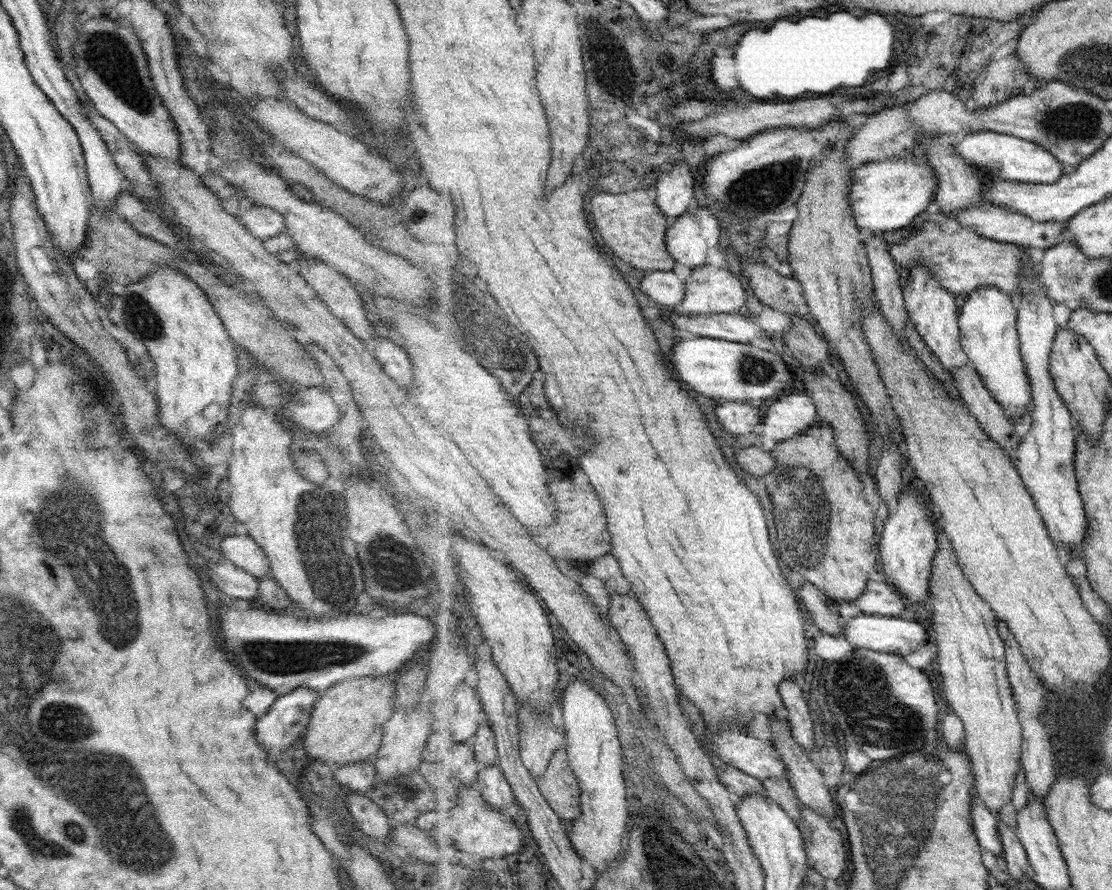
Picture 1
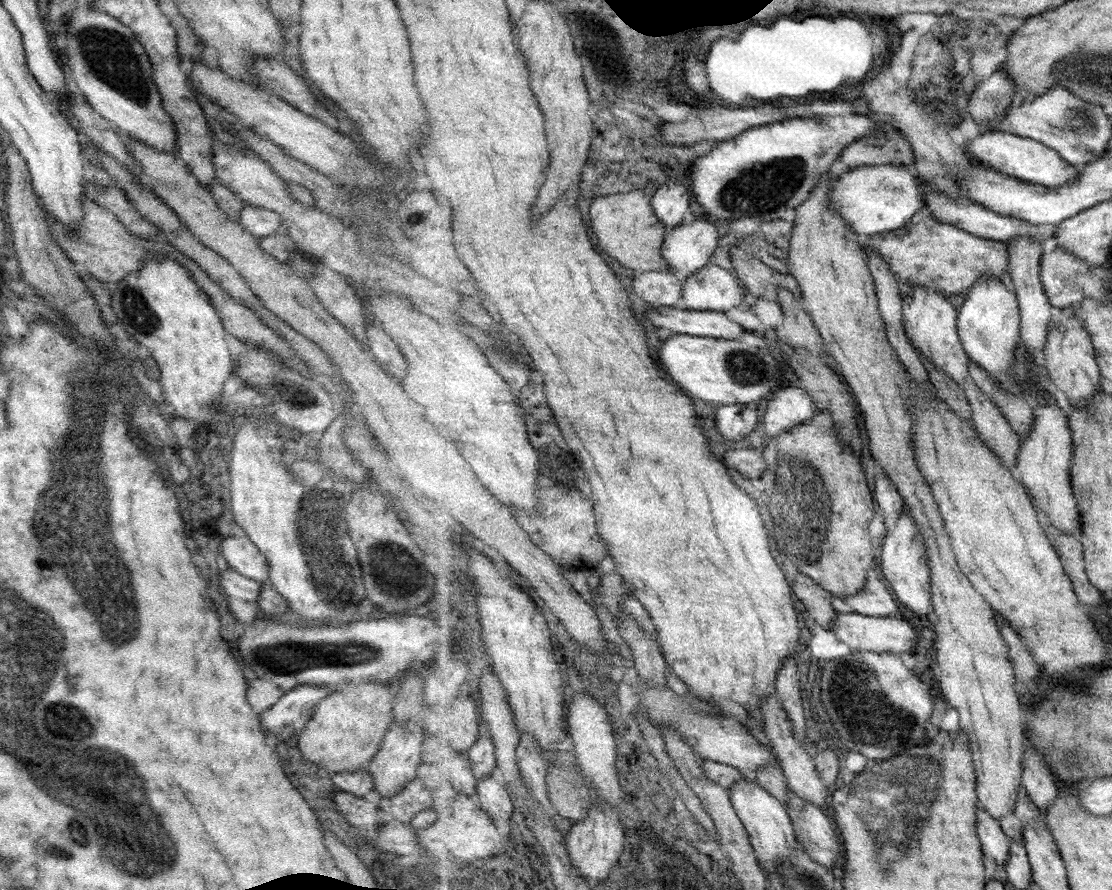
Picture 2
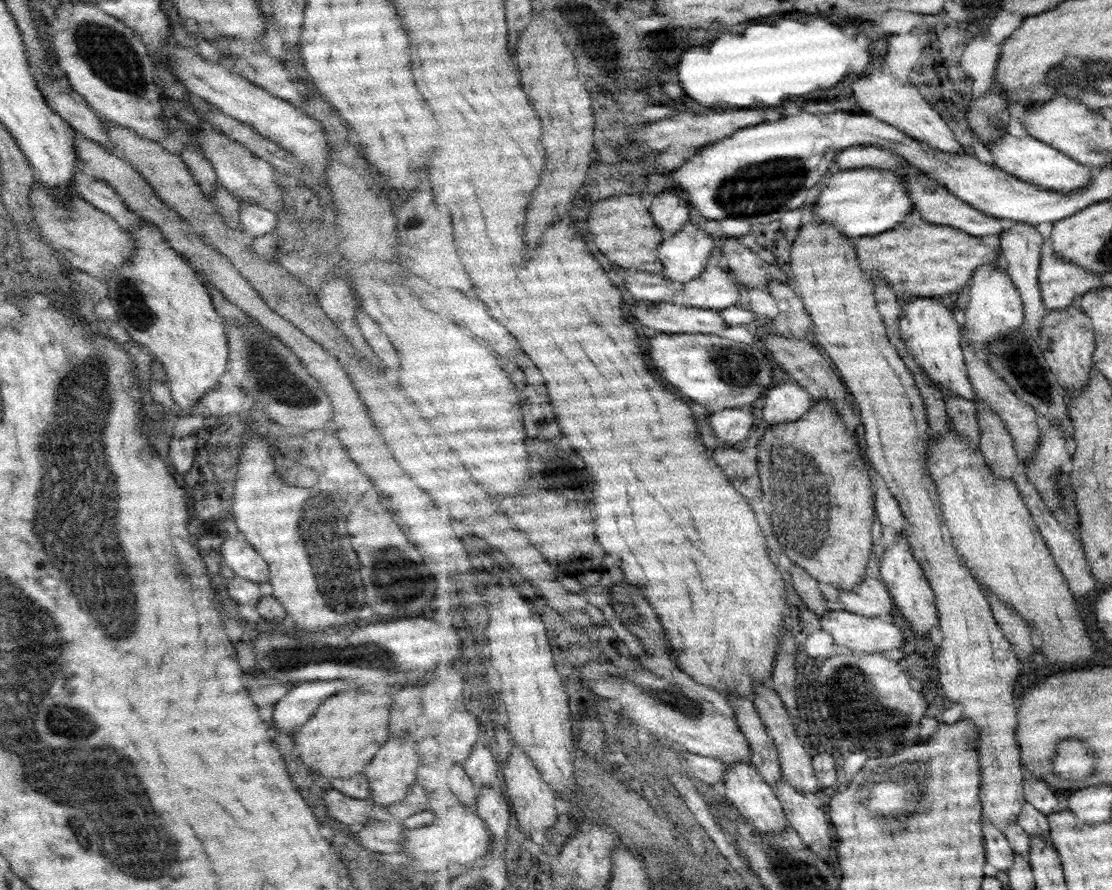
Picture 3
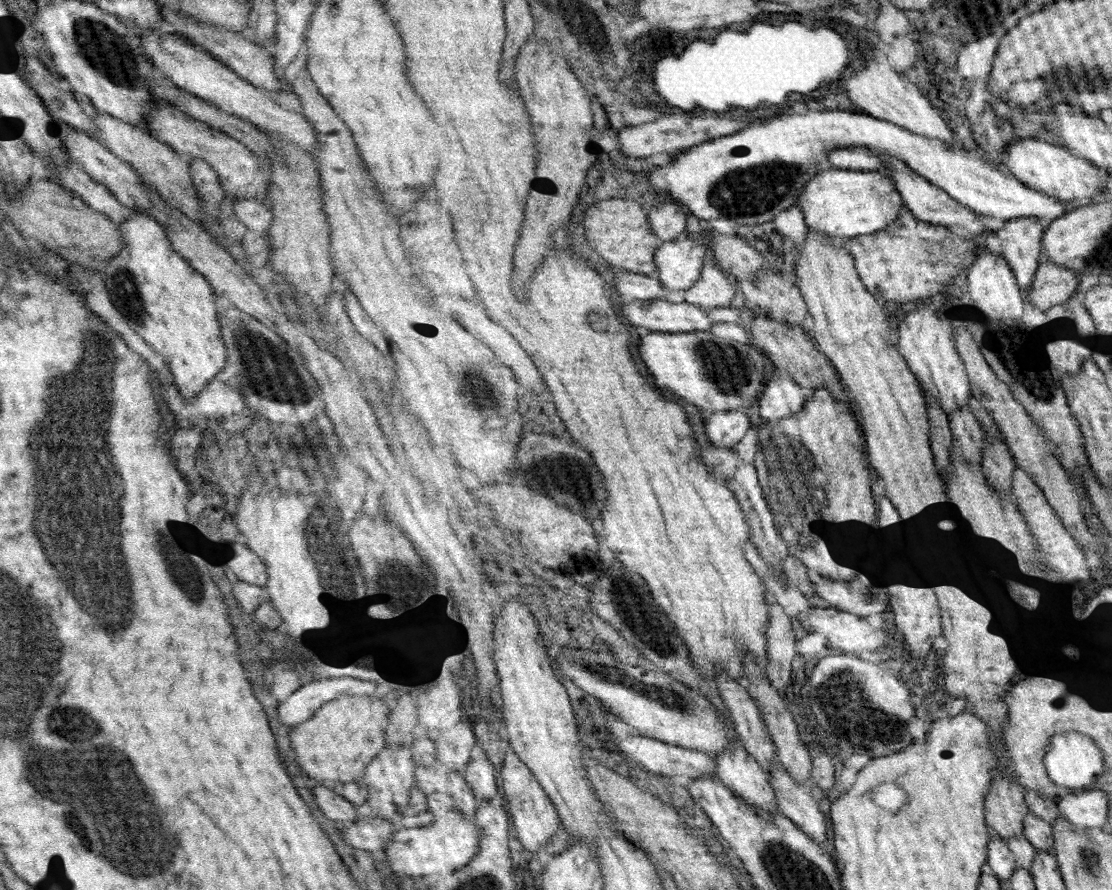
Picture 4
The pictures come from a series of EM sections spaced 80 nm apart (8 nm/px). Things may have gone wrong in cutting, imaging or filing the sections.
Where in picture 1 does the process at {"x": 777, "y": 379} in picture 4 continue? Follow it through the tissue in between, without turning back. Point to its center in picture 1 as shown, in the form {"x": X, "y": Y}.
{"x": 790, "y": 416}

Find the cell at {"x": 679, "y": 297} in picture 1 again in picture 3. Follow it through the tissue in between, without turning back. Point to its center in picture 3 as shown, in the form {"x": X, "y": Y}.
{"x": 655, "y": 288}

